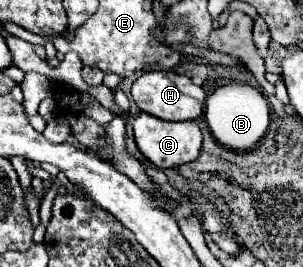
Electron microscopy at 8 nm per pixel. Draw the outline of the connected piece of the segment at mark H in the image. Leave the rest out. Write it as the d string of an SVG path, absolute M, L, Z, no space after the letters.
M145 71L141 77L135 79L131 95L141 111L165 121L197 119L203 113L205 103L205 91L199 85L195 85L189 77L177 75L173 71Z

